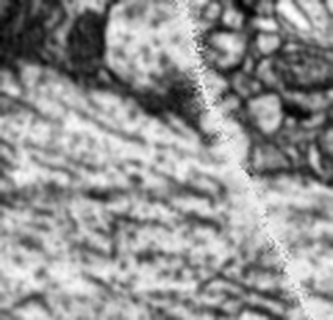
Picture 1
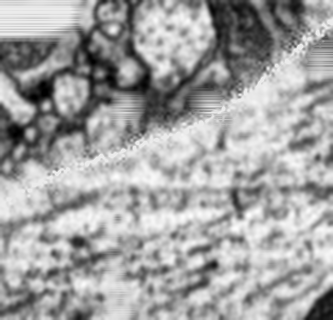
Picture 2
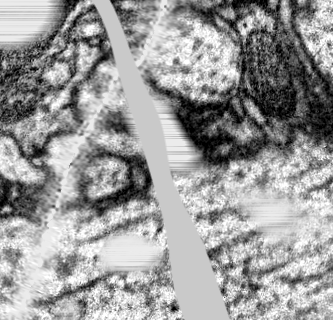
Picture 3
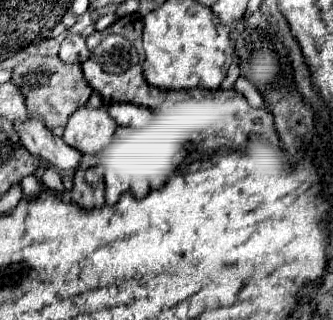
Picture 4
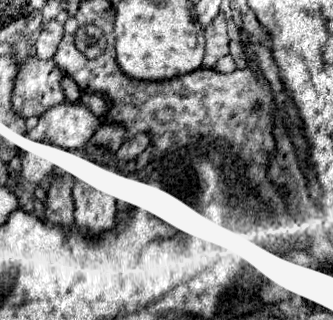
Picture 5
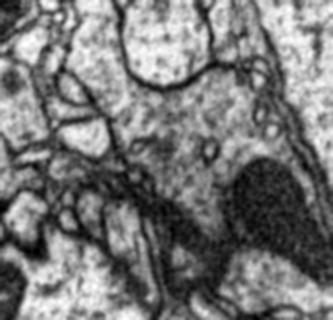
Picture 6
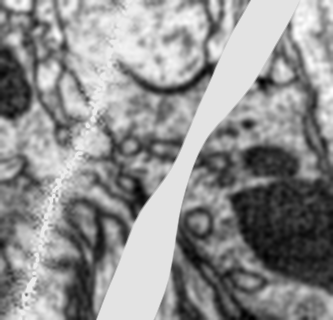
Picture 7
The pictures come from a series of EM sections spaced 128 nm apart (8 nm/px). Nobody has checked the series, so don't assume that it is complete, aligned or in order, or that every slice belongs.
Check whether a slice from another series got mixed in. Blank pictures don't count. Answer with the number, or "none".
none

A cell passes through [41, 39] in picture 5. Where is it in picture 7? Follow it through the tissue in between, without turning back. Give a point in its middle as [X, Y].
[48, 72]

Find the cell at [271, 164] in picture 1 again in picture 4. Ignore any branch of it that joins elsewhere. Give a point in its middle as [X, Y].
[89, 189]

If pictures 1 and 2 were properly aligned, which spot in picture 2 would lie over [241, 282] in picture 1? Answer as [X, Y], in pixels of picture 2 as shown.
[109, 262]

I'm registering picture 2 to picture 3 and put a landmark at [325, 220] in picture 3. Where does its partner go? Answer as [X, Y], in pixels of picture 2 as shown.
[317, 176]

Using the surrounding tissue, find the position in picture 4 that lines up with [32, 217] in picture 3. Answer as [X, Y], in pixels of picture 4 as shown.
[57, 184]

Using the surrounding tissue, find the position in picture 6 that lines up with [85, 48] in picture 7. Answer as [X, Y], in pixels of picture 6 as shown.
[87, 39]

